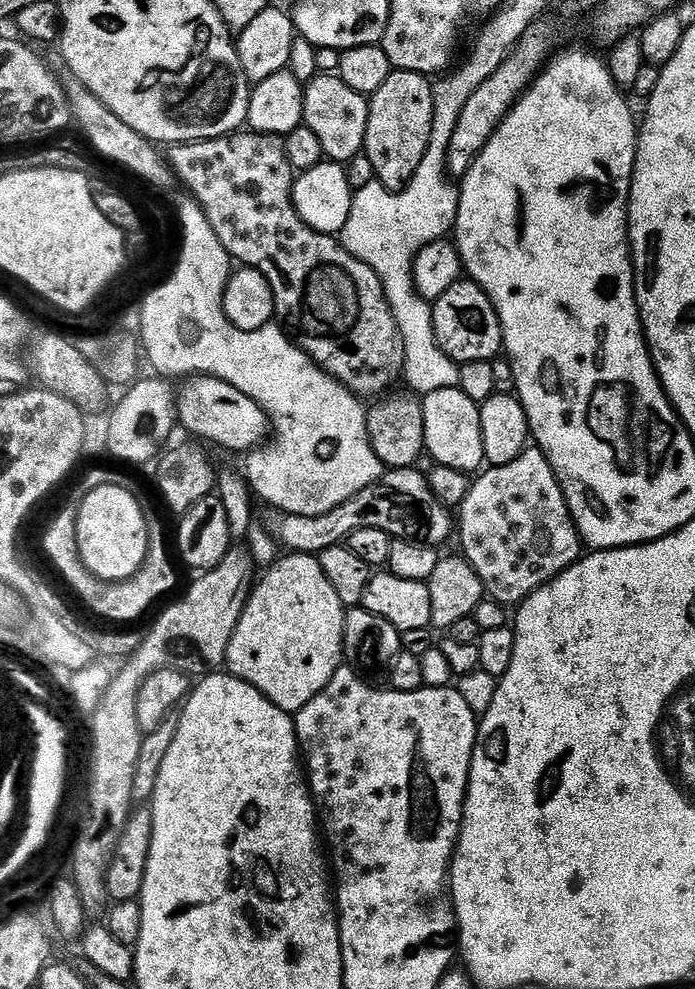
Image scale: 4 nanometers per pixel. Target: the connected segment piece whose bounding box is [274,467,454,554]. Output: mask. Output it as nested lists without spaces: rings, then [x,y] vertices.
[[[415,467],[393,468],[385,471],[381,476],[379,484],[373,484],[371,488],[362,490],[354,498],[350,498],[342,506],[330,510],[321,516],[290,516],[281,515],[280,525],[274,528],[275,535],[279,543],[288,547],[287,551],[292,554],[319,554],[330,546],[341,543],[356,528],[377,528],[382,530],[388,536],[398,540],[415,540],[418,544],[427,544],[429,546],[441,546],[448,540],[448,535],[454,532],[454,516],[449,509],[445,508],[428,485],[428,477],[422,471],[416,472]]]

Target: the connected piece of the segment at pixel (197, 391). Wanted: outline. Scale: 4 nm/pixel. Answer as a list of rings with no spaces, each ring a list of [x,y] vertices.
[[[199,374],[193,375],[185,384],[188,385],[178,392],[178,420],[184,423],[186,431],[241,454],[255,449],[269,435],[270,422],[264,411],[234,386],[216,376]]]

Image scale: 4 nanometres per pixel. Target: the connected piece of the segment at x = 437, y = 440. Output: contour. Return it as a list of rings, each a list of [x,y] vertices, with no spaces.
[[[457,386],[425,395],[422,405],[425,416],[424,447],[427,455],[432,455],[436,464],[450,466],[454,470],[469,474],[479,473],[485,463],[480,404],[468,398]]]

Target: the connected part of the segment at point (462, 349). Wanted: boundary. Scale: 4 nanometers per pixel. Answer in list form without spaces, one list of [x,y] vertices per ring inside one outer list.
[[[471,278],[457,280],[446,294],[442,294],[432,304],[432,325],[436,344],[457,365],[478,364],[495,361],[504,347],[504,331],[492,300]]]

